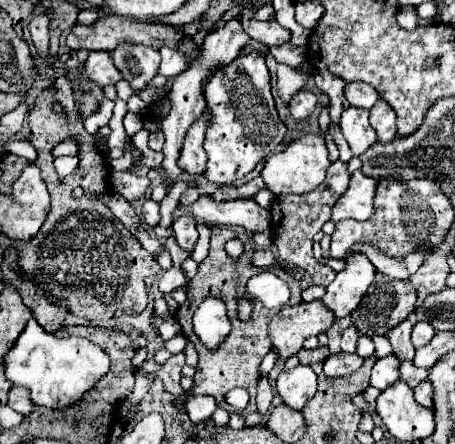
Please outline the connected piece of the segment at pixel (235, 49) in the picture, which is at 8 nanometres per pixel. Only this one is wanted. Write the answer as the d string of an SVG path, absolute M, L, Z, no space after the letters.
M234 17L234 19L228 21L222 29L210 33L210 35L204 39L202 49L200 49L200 55L192 61L190 69L188 69L186 73L176 75L176 77L172 79L172 91L170 91L170 95L168 95L168 99L172 101L172 109L170 109L170 115L162 119L162 133L164 133L164 137L166 137L166 143L164 143L164 149L162 149L162 153L164 153L164 163L162 163L162 167L164 167L164 171L166 171L166 175L168 175L168 181L152 189L151 199L154 201L160 203L161 199L165 197L166 189L169 185L173 181L176 181L176 179L184 179L184 177L186 177L186 173L182 173L182 169L180 169L178 163L176 163L176 161L178 161L178 151L180 151L180 147L182 147L182 139L184 139L184 135L186 135L190 123L194 123L194 119L198 119L198 115L202 115L202 111L206 109L204 85L206 85L208 77L212 77L216 71L222 71L226 65L230 65L230 63L244 51L244 47L248 45L248 41L250 41L248 33L242 29L240 21Z

